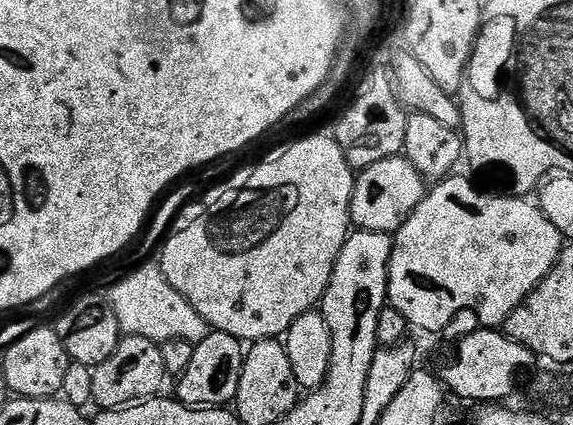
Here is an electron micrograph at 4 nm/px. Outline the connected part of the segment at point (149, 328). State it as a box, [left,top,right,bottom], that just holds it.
[104,260,212,342]

